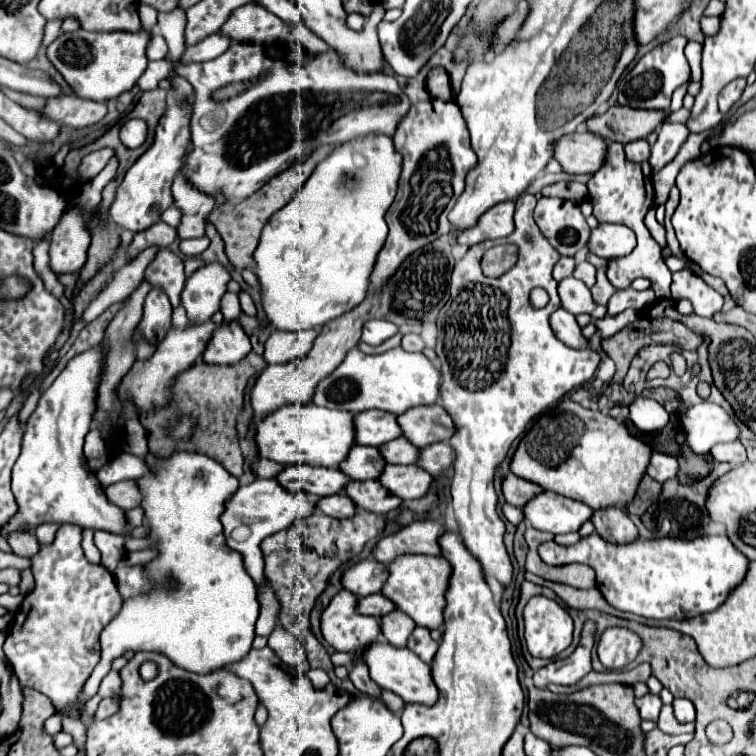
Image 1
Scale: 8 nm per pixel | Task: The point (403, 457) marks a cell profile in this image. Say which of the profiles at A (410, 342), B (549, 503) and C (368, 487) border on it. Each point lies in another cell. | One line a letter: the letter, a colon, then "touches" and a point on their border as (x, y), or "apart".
A: apart
B: apart
C: apart

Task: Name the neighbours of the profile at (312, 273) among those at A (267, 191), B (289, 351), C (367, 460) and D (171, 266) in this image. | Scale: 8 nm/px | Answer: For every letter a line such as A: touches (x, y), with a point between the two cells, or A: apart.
A: touches (284, 205)
B: touches (295, 330)
C: apart
D: apart

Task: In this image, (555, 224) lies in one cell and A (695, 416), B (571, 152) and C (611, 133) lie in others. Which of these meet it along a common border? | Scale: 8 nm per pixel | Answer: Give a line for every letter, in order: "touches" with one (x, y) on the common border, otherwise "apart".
A: apart
B: apart
C: apart

